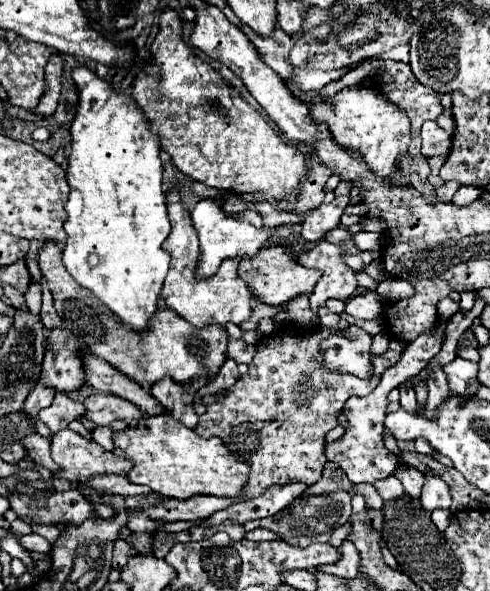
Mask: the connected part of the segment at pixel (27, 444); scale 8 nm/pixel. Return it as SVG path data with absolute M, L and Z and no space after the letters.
M30 433L24 441L22 441L28 459L32 459L34 463L38 463L40 467L48 469L48 471L58 471L58 465L52 461L50 457L50 437L42 437L38 433Z

